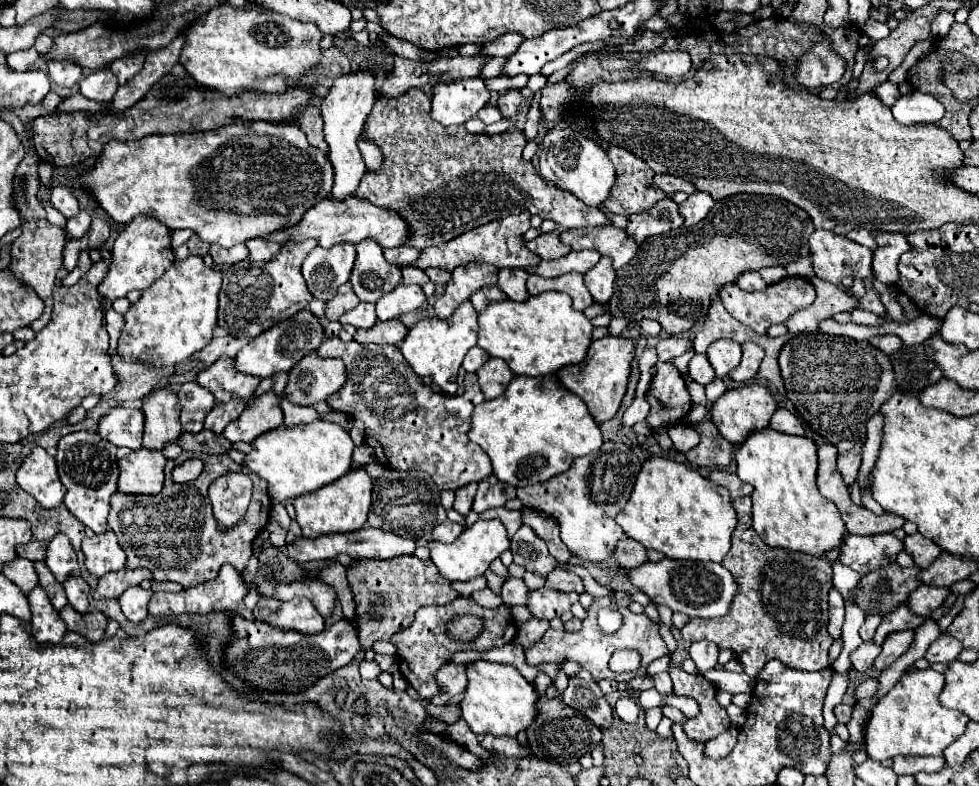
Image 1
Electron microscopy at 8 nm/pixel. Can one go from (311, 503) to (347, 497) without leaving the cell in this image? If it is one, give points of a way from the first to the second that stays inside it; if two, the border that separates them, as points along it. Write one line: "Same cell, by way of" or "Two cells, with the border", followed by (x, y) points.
Same cell, by way of (329, 494)

